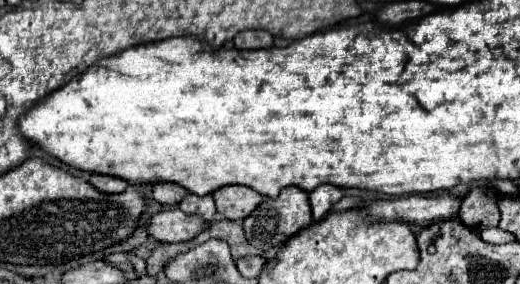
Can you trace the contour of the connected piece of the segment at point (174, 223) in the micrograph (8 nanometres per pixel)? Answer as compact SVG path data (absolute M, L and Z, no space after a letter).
M180 209L160 211L148 223L148 233L162 243L190 241L204 229L208 229L208 221L202 215L188 215Z

